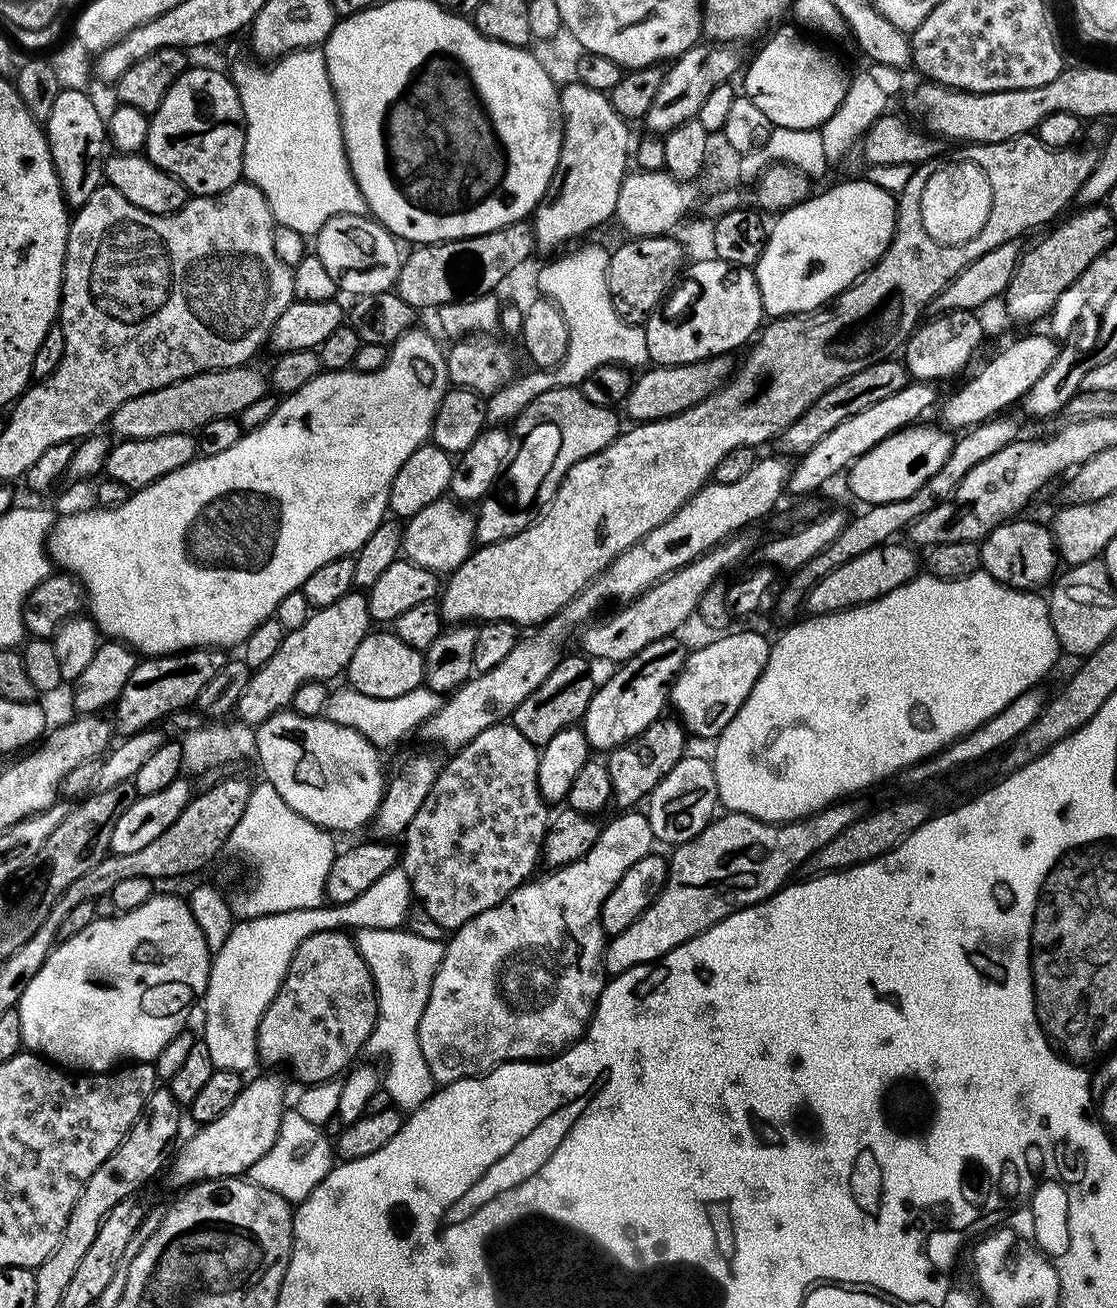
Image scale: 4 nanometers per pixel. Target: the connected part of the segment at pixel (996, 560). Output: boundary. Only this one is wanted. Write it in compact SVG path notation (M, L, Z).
M1013 518L1007 524L1000 524L979 541L980 567L1000 584L1007 584L1017 590L1036 590L1041 587L1039 584L1047 585L1057 575L1058 549L1051 531L1045 525L1043 528L1032 520L1024 519Z

